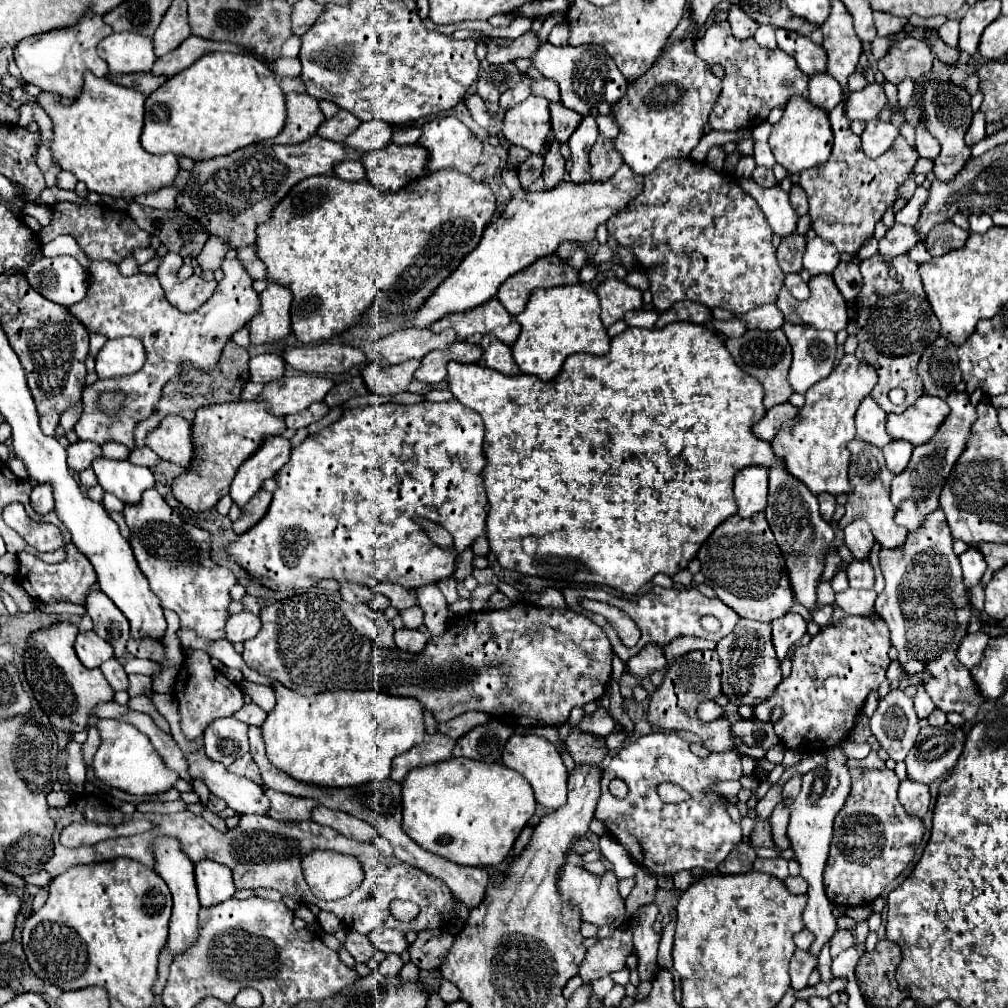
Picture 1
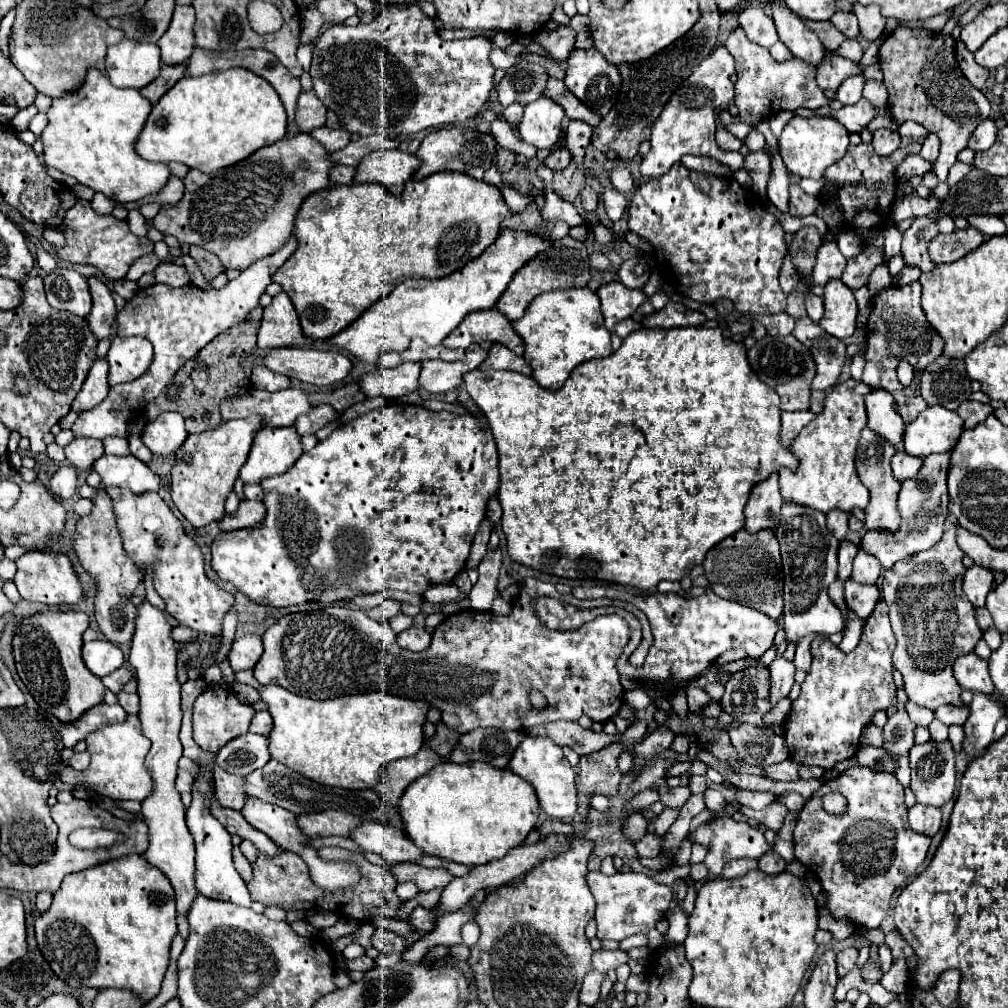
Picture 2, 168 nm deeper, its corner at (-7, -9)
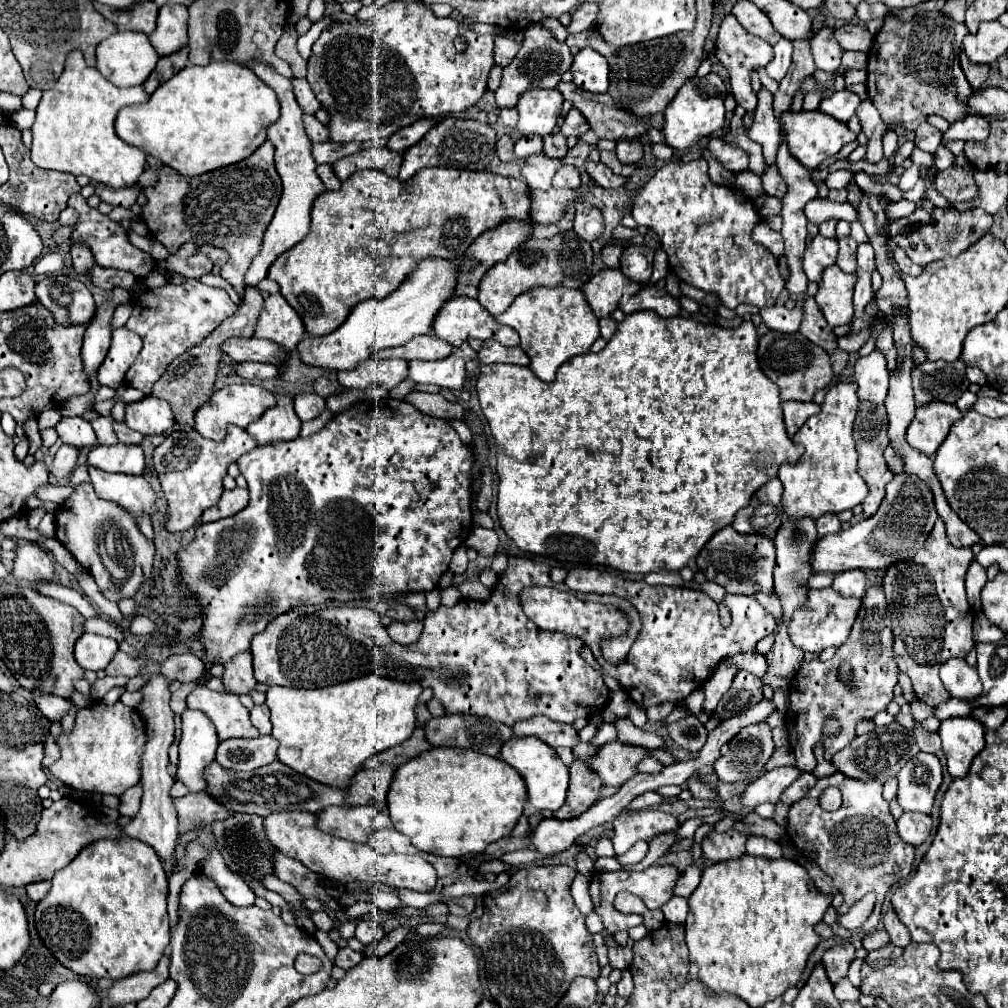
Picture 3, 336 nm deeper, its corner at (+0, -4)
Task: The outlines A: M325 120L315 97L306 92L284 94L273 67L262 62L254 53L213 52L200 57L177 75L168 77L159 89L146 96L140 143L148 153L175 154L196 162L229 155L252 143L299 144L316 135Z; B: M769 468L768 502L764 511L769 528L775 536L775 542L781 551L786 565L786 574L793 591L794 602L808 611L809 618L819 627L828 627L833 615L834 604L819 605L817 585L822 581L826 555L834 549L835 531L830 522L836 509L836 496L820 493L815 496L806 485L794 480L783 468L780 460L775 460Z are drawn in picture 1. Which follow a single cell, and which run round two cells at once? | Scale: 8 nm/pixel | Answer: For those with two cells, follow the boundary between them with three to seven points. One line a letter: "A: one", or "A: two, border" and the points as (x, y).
A: two, border (285, 94), (284, 124), (282, 129), (269, 141)
B: two, border (817, 496), (818, 512), (824, 520), (829, 522)

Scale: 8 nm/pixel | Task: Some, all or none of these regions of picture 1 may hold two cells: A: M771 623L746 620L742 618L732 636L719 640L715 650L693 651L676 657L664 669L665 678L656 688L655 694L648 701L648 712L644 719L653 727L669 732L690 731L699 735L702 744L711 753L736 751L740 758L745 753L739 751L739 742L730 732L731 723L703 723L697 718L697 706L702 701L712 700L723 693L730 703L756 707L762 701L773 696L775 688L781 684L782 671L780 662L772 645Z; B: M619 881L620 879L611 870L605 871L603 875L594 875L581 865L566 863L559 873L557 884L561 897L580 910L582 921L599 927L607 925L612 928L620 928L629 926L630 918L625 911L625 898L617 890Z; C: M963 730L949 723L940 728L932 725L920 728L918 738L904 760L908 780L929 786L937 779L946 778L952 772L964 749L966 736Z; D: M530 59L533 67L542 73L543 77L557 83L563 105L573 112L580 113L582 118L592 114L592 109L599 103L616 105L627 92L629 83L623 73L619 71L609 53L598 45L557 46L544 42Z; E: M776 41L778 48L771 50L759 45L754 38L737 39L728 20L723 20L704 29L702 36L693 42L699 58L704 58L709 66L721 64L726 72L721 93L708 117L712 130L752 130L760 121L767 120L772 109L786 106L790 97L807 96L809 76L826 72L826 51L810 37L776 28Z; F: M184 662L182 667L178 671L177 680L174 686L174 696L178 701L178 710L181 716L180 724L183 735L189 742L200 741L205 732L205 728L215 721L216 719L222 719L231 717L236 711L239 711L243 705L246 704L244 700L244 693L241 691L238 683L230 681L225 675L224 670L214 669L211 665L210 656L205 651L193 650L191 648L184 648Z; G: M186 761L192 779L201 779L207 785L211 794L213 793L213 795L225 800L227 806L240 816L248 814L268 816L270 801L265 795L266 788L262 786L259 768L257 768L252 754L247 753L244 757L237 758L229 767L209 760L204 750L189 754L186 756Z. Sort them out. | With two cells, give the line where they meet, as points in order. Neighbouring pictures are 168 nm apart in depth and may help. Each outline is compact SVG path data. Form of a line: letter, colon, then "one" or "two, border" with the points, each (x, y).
A: two, border (715, 650), (720, 662), (719, 681), (721, 692)
B: one
C: one
D: one
E: two, border (778, 48), (786, 52), (808, 76)
F: one
G: two, border (227, 767), (230, 772), (250, 777), (261, 785)

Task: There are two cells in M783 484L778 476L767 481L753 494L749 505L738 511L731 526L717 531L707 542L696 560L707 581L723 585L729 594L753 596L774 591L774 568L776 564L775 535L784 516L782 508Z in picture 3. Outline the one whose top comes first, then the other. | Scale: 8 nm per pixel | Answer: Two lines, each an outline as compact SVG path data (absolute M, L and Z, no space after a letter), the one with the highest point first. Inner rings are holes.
M778 476L773 477L757 489L749 505L738 511L730 527L740 534L762 535L774 539L785 518L782 494L781 480Z
M727 526L717 531L696 556L697 565L707 581L723 585L729 594L753 596L774 591L776 546L774 539L762 535L740 534Z

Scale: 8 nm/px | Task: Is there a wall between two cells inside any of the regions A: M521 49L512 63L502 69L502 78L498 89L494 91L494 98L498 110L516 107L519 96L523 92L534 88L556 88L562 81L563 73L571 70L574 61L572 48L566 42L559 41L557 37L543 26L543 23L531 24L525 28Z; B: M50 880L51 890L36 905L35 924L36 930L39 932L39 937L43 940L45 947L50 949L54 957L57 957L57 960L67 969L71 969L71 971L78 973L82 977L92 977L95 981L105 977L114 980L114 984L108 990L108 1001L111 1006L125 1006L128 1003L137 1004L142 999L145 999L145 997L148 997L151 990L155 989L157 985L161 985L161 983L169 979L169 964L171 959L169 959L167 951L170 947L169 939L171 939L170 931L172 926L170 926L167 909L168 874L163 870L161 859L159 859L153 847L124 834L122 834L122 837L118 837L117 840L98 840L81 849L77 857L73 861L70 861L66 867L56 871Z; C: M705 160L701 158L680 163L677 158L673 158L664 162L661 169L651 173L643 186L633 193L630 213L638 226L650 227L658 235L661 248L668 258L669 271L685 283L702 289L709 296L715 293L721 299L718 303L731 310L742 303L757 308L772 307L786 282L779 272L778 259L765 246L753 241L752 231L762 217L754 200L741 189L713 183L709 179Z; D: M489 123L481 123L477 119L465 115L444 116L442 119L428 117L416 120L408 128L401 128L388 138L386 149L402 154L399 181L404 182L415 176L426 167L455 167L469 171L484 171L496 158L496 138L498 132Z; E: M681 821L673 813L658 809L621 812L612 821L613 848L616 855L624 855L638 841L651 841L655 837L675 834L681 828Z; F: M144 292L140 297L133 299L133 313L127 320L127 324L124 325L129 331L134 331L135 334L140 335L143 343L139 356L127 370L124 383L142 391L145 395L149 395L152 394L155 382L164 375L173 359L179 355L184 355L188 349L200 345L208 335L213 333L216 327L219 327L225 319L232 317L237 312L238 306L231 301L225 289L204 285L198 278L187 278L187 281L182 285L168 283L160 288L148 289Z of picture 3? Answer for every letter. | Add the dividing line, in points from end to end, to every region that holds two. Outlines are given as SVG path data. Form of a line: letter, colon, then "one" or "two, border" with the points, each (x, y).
A: one
B: two, border (167, 953), (158, 960), (155, 967), (151, 970), (134, 972), (131, 975), (114, 980)
C: one
D: two, border (439, 119), (415, 144), (409, 146), (402, 154)
E: one
F: one

